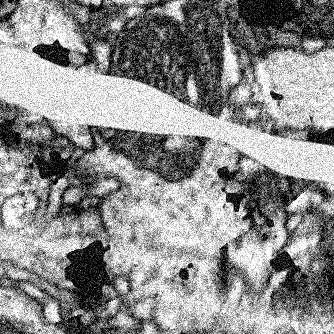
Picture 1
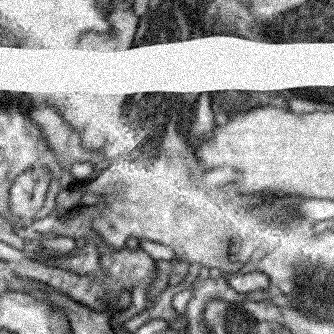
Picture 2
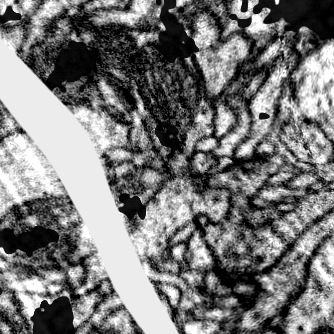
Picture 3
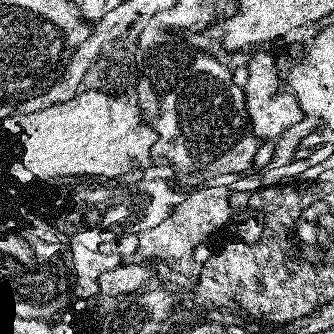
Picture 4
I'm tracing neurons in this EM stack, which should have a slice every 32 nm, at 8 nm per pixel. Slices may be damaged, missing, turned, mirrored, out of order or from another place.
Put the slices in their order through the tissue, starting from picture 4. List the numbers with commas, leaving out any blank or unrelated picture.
4, 3, 2, 1

